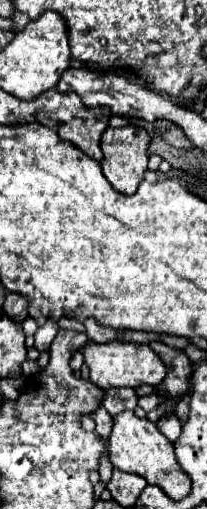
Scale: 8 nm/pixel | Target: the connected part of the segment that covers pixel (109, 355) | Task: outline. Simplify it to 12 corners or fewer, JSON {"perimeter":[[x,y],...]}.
{"perimeter":[[146,344],[82,348],[90,382],[104,390],[156,386],[166,376]]}

